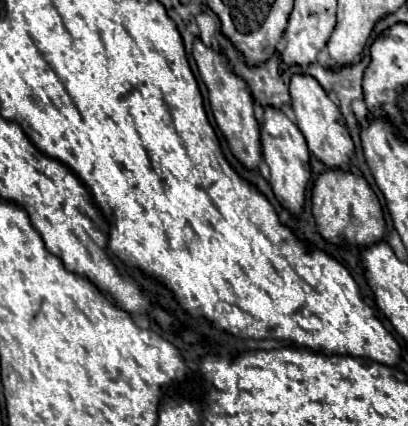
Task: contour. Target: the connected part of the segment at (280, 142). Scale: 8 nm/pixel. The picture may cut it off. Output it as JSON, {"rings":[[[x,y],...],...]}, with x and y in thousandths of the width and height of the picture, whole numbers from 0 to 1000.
{"rings":[[[647,249],[647,291],[637,300],[637,333],[642,333],[642,371],[662,394],[662,437],[676,465],[691,474],[696,488],[735,502],[745,479],[745,451],[760,427],[760,357],[750,343],[750,324],[730,305],[730,296],[706,282],[696,263],[672,249]]]}

